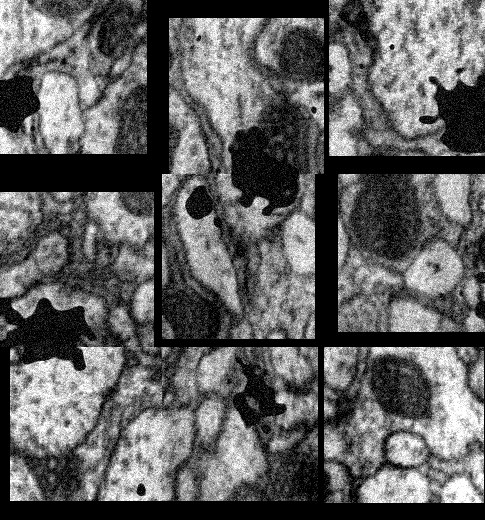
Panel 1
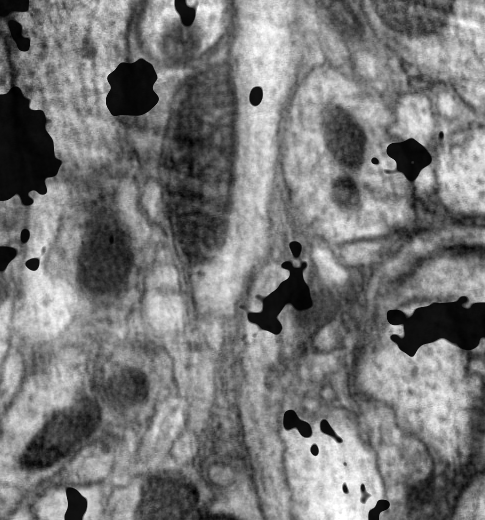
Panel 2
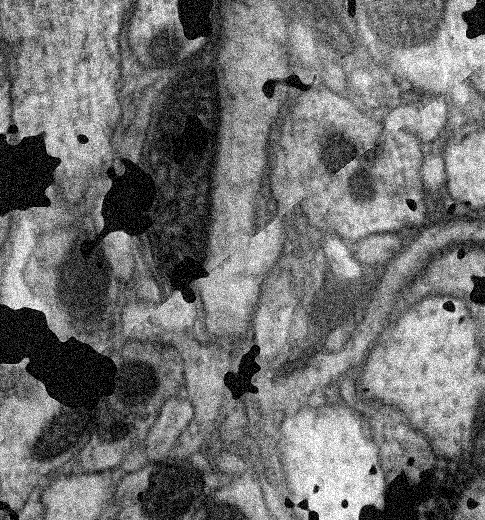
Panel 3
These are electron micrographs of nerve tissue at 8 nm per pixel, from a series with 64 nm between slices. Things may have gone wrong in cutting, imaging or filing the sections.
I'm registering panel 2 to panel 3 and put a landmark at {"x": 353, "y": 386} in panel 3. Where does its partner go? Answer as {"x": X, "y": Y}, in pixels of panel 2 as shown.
{"x": 346, "y": 386}

